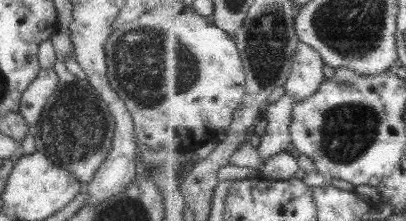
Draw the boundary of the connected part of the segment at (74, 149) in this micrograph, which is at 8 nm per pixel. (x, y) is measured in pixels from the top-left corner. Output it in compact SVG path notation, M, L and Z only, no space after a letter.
M54 61L52 67L57 74L58 85L43 106L38 122L28 131L36 140L36 151L45 154L54 166L67 170L86 186L112 146L115 122L106 103L98 97L87 79L78 79L68 73L63 61Z

